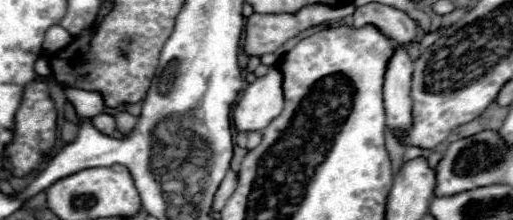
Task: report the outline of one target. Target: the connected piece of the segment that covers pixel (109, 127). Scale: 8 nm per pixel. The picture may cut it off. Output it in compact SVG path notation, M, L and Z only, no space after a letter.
M101 112L101 114L97 114L97 116L93 118L93 126L95 126L97 130L101 130L103 134L113 134L113 132L115 132L115 118L113 118L111 114Z

